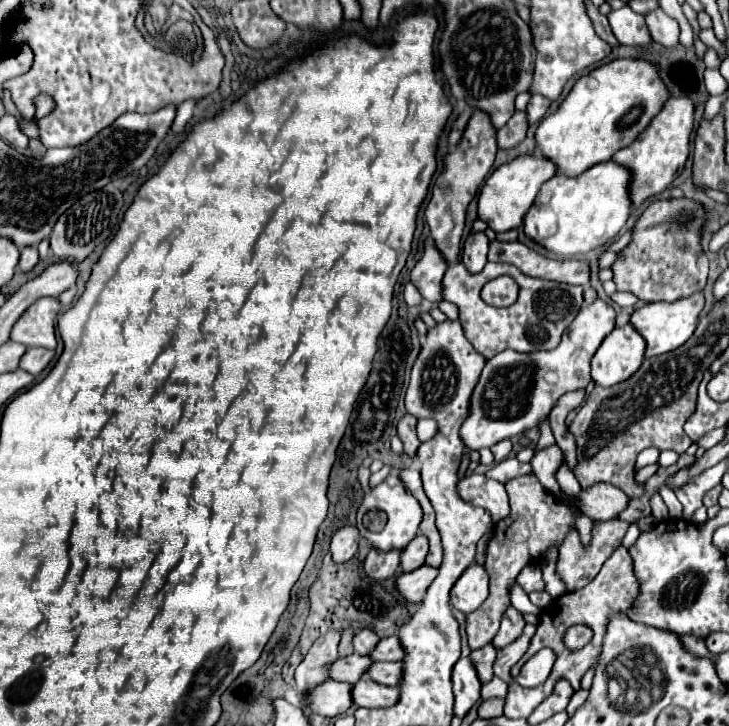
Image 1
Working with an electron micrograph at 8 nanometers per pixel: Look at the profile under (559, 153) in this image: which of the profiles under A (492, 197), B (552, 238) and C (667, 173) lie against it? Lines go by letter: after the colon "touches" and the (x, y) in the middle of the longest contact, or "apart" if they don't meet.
A: touches (549, 159)
B: touches (584, 170)
C: touches (641, 131)

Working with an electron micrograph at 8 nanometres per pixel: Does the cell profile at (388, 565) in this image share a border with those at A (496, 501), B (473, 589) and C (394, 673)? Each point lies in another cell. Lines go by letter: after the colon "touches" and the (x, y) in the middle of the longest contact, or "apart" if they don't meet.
A: apart
B: apart
C: apart

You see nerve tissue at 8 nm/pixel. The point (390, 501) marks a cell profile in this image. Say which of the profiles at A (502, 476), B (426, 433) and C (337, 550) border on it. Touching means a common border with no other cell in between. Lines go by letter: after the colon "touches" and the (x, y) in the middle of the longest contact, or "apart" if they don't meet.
A: apart
B: apart
C: touches (358, 530)

